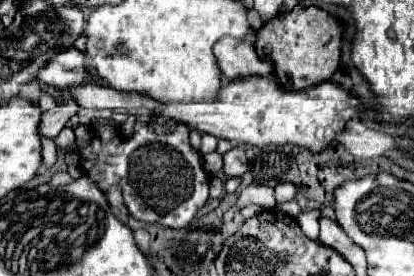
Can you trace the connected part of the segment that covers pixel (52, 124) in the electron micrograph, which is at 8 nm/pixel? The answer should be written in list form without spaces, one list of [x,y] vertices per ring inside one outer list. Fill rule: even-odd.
[[[69,96],[65,100],[65,104],[57,104],[53,110],[49,112],[43,112],[43,120],[41,120],[41,126],[39,126],[39,134],[41,136],[49,136],[49,138],[55,138],[63,126],[67,124],[67,120],[75,114],[79,114],[81,106],[77,104],[77,100],[73,96]]]

